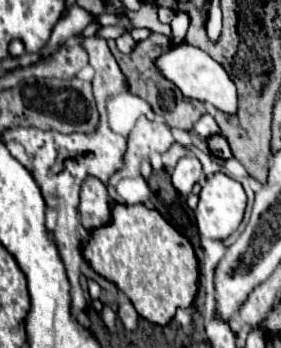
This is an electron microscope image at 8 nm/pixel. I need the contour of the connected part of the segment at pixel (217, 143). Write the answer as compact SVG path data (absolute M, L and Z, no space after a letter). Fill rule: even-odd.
M216 134L216 136L208 136L206 138L206 144L208 144L208 148L210 148L210 152L216 156L216 158L230 158L232 154L230 154L230 148L228 148L228 142L220 136L220 134Z

